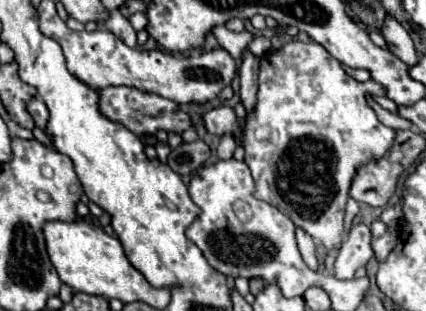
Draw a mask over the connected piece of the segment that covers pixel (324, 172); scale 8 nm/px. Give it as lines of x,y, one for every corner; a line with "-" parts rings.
290,41
282,49
271,50
260,63
260,89
256,105
240,121
230,105
212,107
202,113
202,123
212,135
232,135
236,141
242,135
244,161
248,163
256,189
254,197
278,207
294,225
310,233
328,251
336,249
344,231
344,209
352,173
362,163
382,157
392,147
394,129
380,123
374,109
366,103
366,95
384,95
384,89
374,81
356,81
344,73
340,63
316,43

